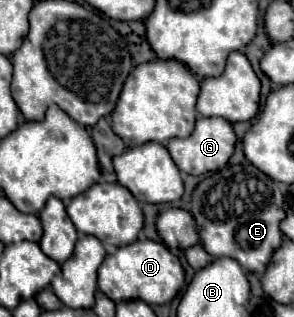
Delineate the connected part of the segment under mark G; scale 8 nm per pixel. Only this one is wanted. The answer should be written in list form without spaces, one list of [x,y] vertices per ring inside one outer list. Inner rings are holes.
[[[199,118],[195,122],[195,130],[187,138],[171,138],[167,144],[167,150],[173,158],[173,162],[179,166],[179,170],[199,176],[205,172],[217,172],[221,166],[225,166],[233,154],[235,148],[235,132],[229,122],[223,118]]]

